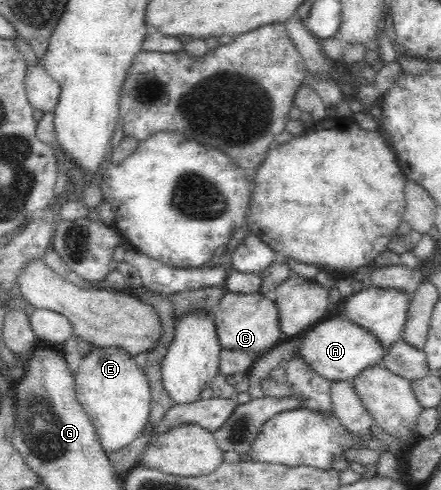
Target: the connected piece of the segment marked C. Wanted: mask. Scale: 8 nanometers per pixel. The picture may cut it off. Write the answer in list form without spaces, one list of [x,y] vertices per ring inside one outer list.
[[[226,291],[219,305],[217,305],[217,309],[212,314],[213,324],[215,324],[215,334],[217,334],[219,346],[221,346],[218,368],[224,377],[241,377],[243,374],[248,374],[253,363],[261,355],[284,340],[281,330],[279,330],[279,312],[277,312],[277,306],[275,306],[272,296],[263,296],[259,291],[254,294],[229,293]]]

